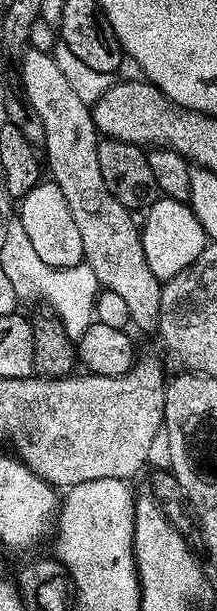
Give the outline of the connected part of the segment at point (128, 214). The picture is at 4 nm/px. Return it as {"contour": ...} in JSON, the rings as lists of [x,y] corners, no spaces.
{"contour":[[[29,48],[24,51],[18,65],[20,65],[18,77],[22,83],[24,96],[34,108],[34,112],[38,112],[38,117],[42,119],[42,128],[46,128],[46,140],[42,150],[46,155],[47,173],[49,170],[52,173],[49,174],[51,181],[55,182],[58,188],[62,188],[62,196],[66,196],[70,216],[74,216],[74,225],[82,236],[83,262],[94,271],[94,276],[98,276],[100,285],[105,291],[117,295],[126,303],[133,327],[136,325],[140,330],[159,331],[162,282],[156,278],[147,263],[146,254],[143,252],[141,227],[132,219],[135,218],[133,211],[128,210],[114,198],[102,178],[98,162],[101,139],[98,137],[89,103],[78,100],[78,92],[70,88],[70,80],[62,76],[62,68],[58,68],[55,57],[49,51],[47,54],[44,50]]]}

